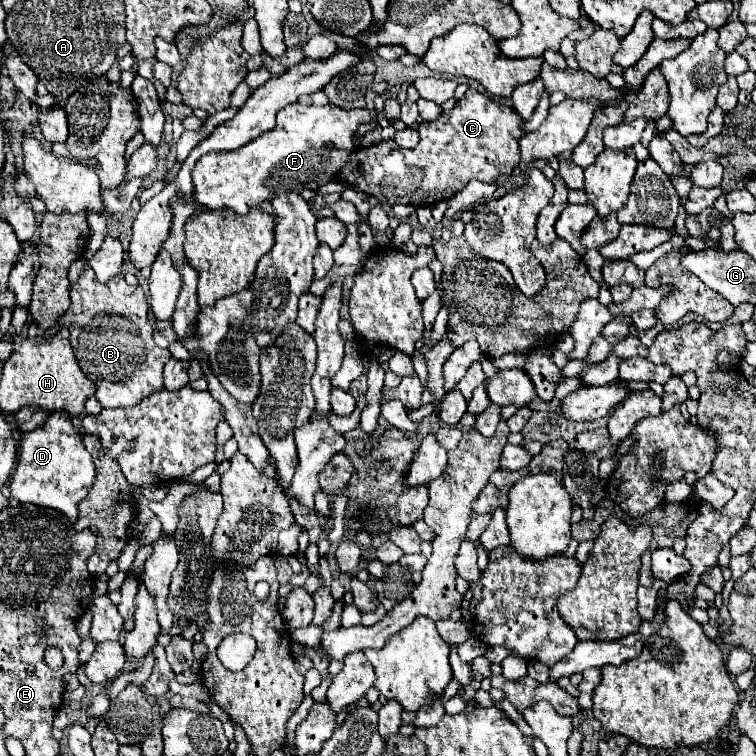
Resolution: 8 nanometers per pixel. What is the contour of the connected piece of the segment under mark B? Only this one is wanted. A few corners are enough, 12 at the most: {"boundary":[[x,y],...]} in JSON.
{"boundary":[[87,266],[63,324],[103,408],[163,390],[143,288]]}

